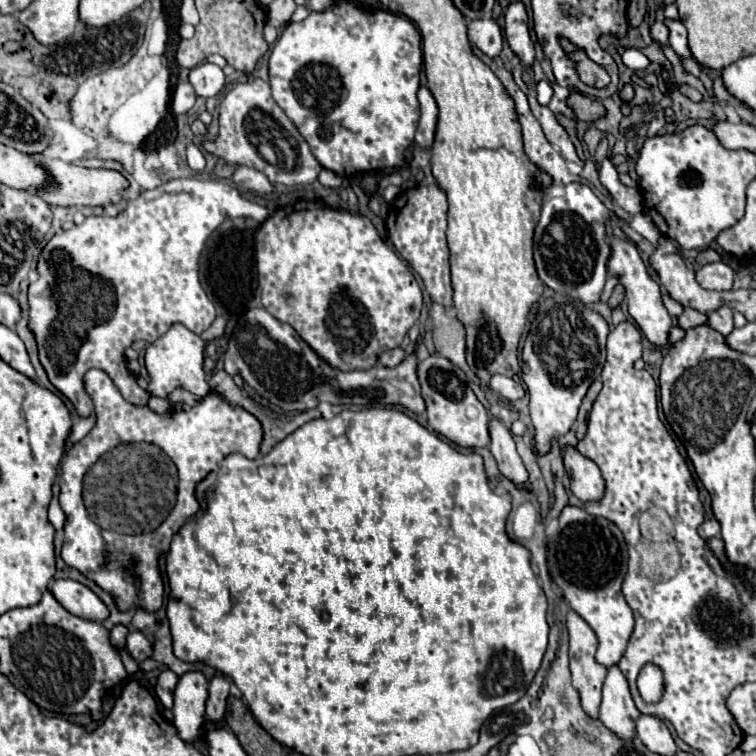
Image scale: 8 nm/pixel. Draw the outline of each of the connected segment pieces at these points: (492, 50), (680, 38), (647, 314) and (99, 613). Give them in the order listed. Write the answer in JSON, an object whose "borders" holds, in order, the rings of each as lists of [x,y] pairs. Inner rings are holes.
{"borders":[[[[481,18],[469,22],[469,40],[487,56],[495,58],[501,52],[503,36],[501,28],[493,18]]],[[[665,20],[669,28],[669,46],[675,50],[679,58],[691,58],[691,50],[687,46],[687,28],[679,20]]],[[[611,236],[609,238],[611,242],[611,258],[609,258],[609,278],[603,288],[600,301],[607,302],[610,298],[610,292],[612,292],[613,286],[619,282],[625,286],[625,298],[627,298],[627,306],[629,306],[629,316],[637,322],[639,330],[643,332],[643,336],[661,352],[669,350],[673,344],[669,342],[669,332],[673,328],[673,322],[671,322],[671,316],[667,312],[667,308],[663,306],[663,294],[661,294],[661,288],[659,284],[655,284],[647,270],[645,270],[645,264],[635,248],[635,244],[631,244],[629,240],[621,240],[617,236]]],[[[55,580],[51,592],[65,610],[79,618],[95,622],[105,622],[109,618],[109,608],[103,604],[103,600],[81,582]]]]}

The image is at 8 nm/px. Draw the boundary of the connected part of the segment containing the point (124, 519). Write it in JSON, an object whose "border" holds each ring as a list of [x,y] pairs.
{"border":[[[89,370],[85,374],[85,390],[93,398],[97,422],[63,460],[59,476],[59,504],[65,512],[65,542],[61,558],[67,566],[79,570],[103,588],[121,612],[135,606],[147,612],[157,612],[163,606],[159,558],[169,550],[169,544],[179,528],[199,512],[195,486],[205,480],[229,454],[243,454],[245,458],[255,460],[263,438],[261,424],[243,408],[229,406],[215,392],[201,398],[187,412],[155,414],[147,406],[129,404],[101,370]]]}

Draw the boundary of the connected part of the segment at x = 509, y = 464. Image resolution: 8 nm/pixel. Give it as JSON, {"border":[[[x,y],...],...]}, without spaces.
{"border":[[[493,418],[489,420],[489,450],[493,454],[493,458],[499,464],[499,470],[503,472],[503,476],[507,476],[509,480],[513,480],[517,486],[527,486],[527,470],[515,450],[515,442],[511,432],[503,426],[501,420]]]}

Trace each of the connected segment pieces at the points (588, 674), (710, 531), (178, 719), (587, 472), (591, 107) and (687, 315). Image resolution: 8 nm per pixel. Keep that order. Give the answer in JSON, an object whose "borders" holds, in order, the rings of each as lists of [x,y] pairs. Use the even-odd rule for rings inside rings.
{"borders":[[[[575,612],[567,614],[569,630],[569,660],[571,660],[571,682],[581,694],[581,706],[593,718],[599,716],[601,686],[607,668],[595,660],[597,636],[593,628]]],[[[711,518],[705,524],[701,524],[699,526],[699,536],[705,538],[705,540],[707,538],[713,538],[713,536],[719,536],[719,522],[715,518]]],[[[185,672],[179,676],[175,688],[175,728],[185,742],[191,742],[197,748],[201,744],[201,720],[205,720],[205,700],[207,700],[207,678],[203,672]]],[[[565,446],[563,462],[565,462],[567,476],[571,480],[571,492],[581,502],[599,500],[603,496],[605,482],[603,482],[601,472],[599,472],[599,468],[597,468],[597,464],[593,460],[579,454],[577,448]]],[[[571,94],[569,96],[569,104],[573,106],[577,120],[581,120],[581,122],[589,122],[591,124],[591,122],[595,122],[595,120],[605,116],[605,106],[599,100],[593,100],[593,98],[587,98],[587,96]]],[[[685,308],[683,314],[679,316],[679,326],[681,328],[695,328],[695,326],[701,326],[701,324],[707,324],[707,316],[703,312],[697,312],[693,308]]]]}

